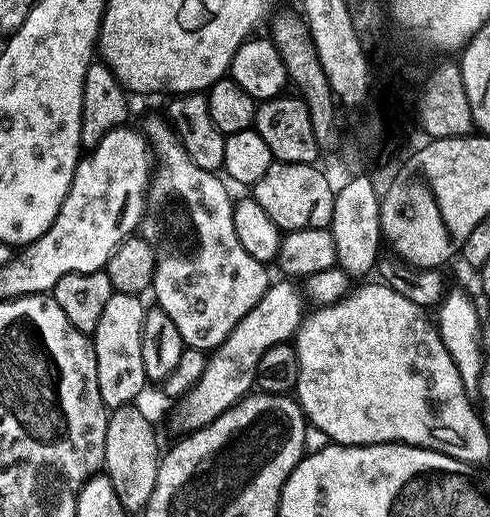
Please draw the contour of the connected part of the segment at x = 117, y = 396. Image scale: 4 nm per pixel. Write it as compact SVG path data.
M113 293L101 312L101 321L93 332L97 357L97 385L101 385L101 401L108 409L126 407L148 386L144 362L141 359L141 339L144 300L137 295Z

